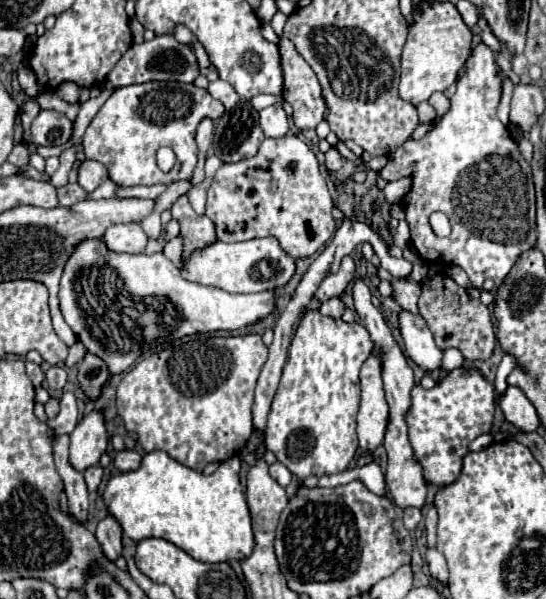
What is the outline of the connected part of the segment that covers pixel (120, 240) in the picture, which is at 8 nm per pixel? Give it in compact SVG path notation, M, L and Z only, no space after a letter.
M139 223L113 225L105 231L105 235L101 239L107 245L107 249L115 251L115 253L139 255L145 251L145 245L147 245L147 235Z

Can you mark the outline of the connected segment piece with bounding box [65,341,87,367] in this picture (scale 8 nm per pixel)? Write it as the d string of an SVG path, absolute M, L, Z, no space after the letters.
M77 341L77 343L69 349L69 357L65 359L65 365L67 365L67 367L77 365L77 363L83 359L83 355L85 355L85 353L87 353L87 349L83 347L83 343L79 343L79 341Z

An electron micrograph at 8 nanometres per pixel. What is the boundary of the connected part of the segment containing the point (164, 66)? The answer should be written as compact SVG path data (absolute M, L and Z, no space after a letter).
M161 35L151 41L133 43L129 51L119 59L119 63L111 69L111 73L105 79L105 89L119 89L135 83L147 83L147 81L179 81L179 83L193 83L199 75L197 57L189 45L179 43L173 35Z

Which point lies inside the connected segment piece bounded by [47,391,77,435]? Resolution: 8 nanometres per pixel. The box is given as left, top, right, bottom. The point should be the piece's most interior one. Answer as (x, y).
(67, 419)

